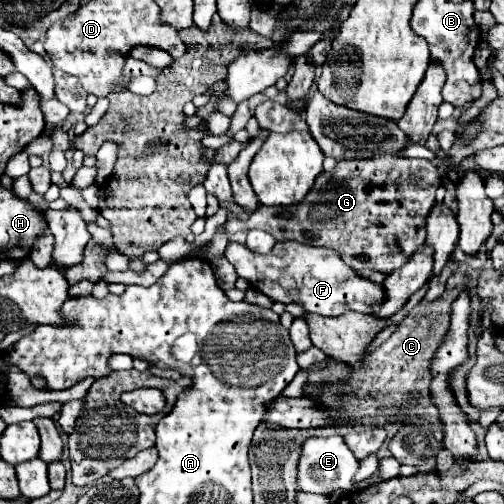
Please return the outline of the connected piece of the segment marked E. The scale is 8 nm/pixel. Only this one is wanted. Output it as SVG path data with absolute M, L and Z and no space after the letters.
M340 435L332 437L308 437L302 443L300 459L298 459L298 493L318 493L328 495L336 489L350 491L352 475L358 471L358 461L352 451L346 447Z

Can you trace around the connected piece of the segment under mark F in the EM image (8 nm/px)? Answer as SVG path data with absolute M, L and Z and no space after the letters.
M280 241L274 245L270 255L258 255L248 251L246 245L228 243L224 255L236 267L238 277L244 277L256 291L262 291L270 299L280 301L284 305L294 301L310 313L318 313L322 317L338 317L348 309L368 313L370 303L378 303L378 299L382 299L382 285L346 267L340 255L326 247L314 247L296 241Z

